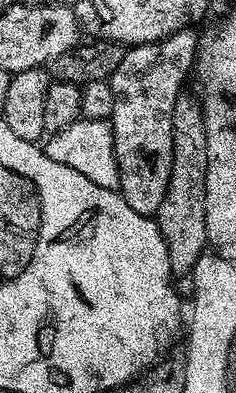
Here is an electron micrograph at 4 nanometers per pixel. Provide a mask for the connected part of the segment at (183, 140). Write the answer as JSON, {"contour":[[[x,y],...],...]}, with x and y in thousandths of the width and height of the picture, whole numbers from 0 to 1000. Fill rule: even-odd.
{"contour":[[[771,237],[742,257],[742,288],[725,298],[725,359],[733,361],[733,407],[725,410],[725,450],[708,471],[708,491],[691,517],[674,522],[665,580],[699,606],[716,646],[716,682],[737,702],[797,702],[818,687],[826,664],[877,639],[877,562],[869,560],[869,453],[877,450],[877,318],[860,298],[852,254],[831,239]]]}

